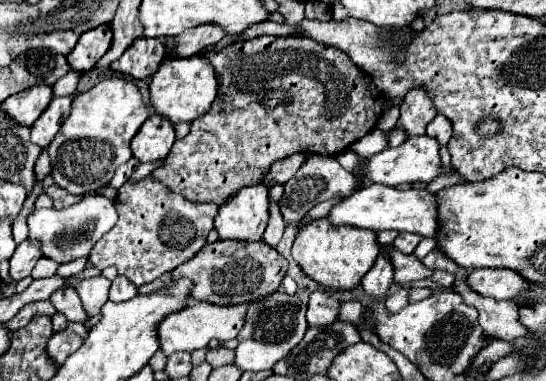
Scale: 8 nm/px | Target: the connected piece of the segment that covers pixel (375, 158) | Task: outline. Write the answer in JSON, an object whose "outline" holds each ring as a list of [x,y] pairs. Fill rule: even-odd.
{"outline":[[[427,135],[411,137],[395,149],[387,147],[381,153],[375,153],[367,159],[357,157],[353,151],[345,151],[337,159],[347,171],[353,171],[359,165],[359,161],[365,161],[365,177],[371,179],[373,183],[381,183],[381,185],[389,185],[389,187],[397,187],[399,183],[417,183],[417,181],[429,183],[429,181],[433,181],[435,177],[439,177],[443,173],[443,169],[439,165],[439,141],[435,141]]]}

